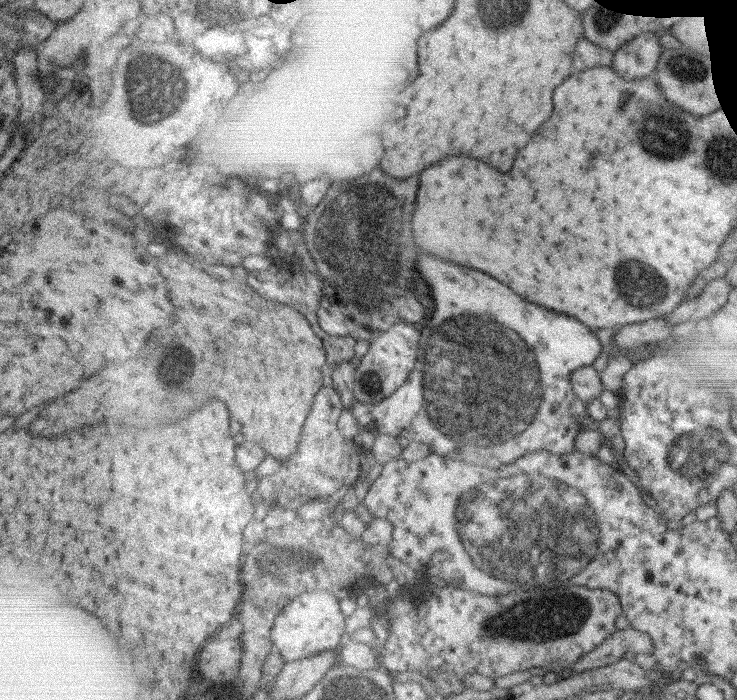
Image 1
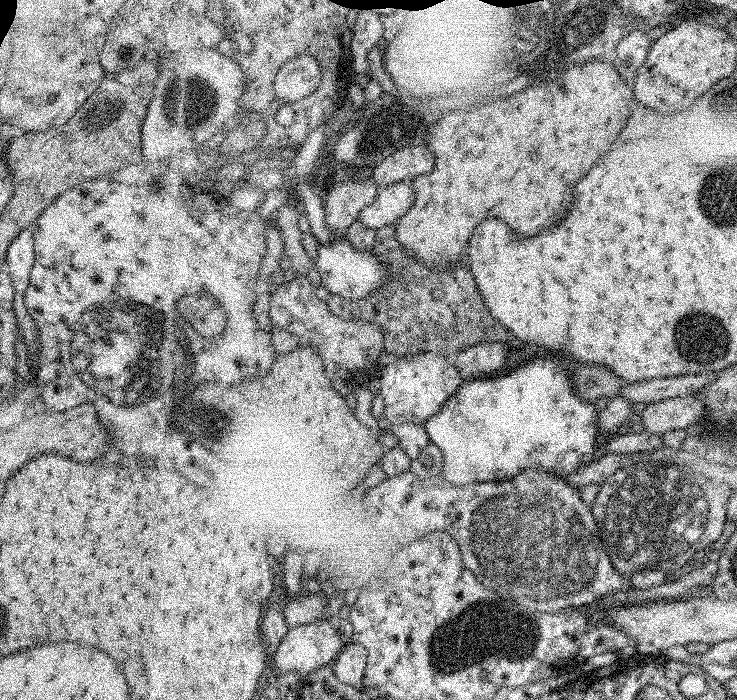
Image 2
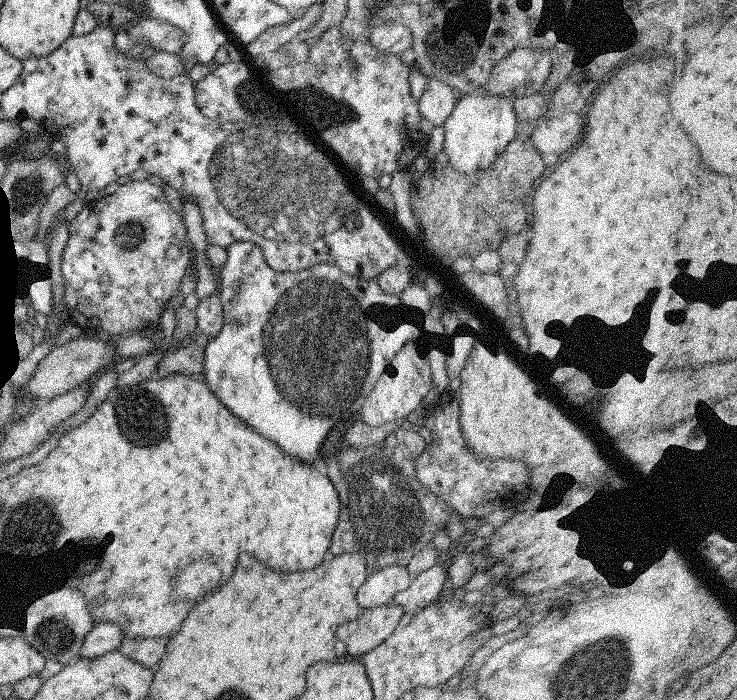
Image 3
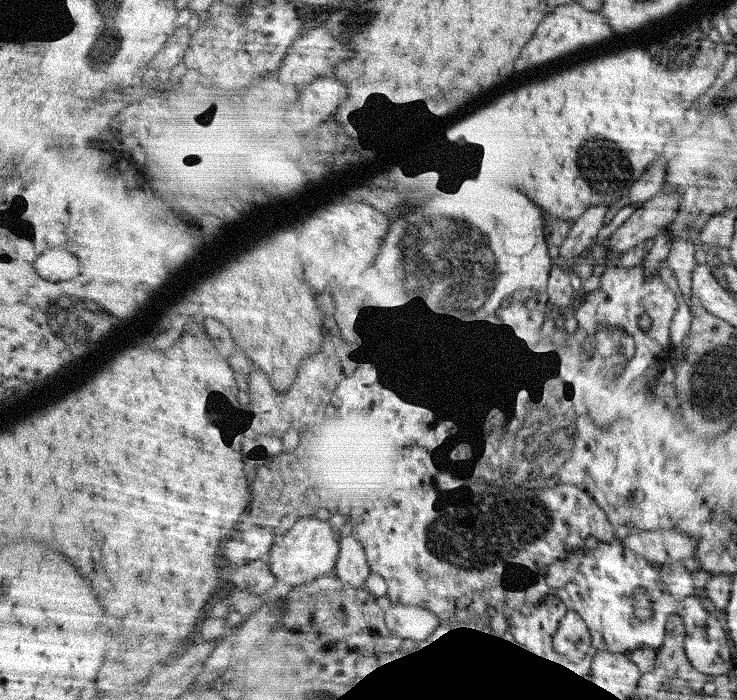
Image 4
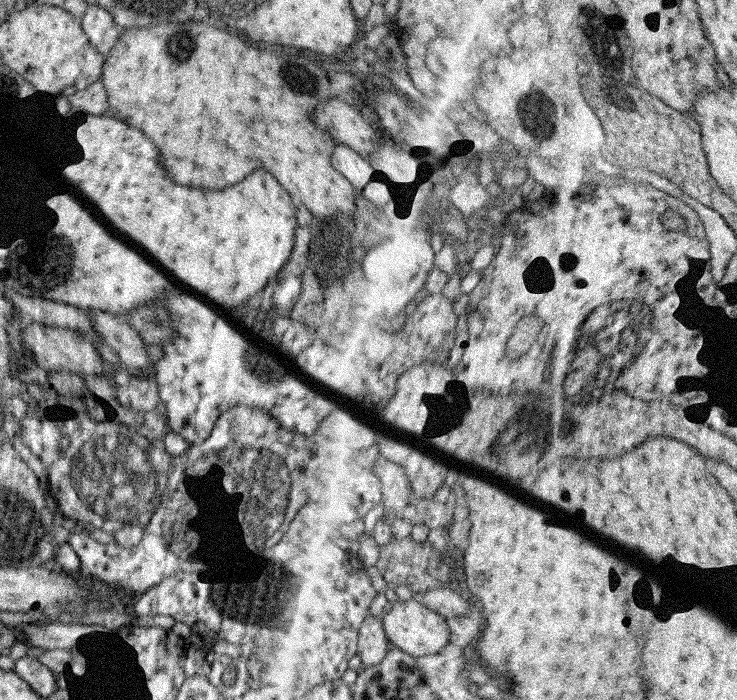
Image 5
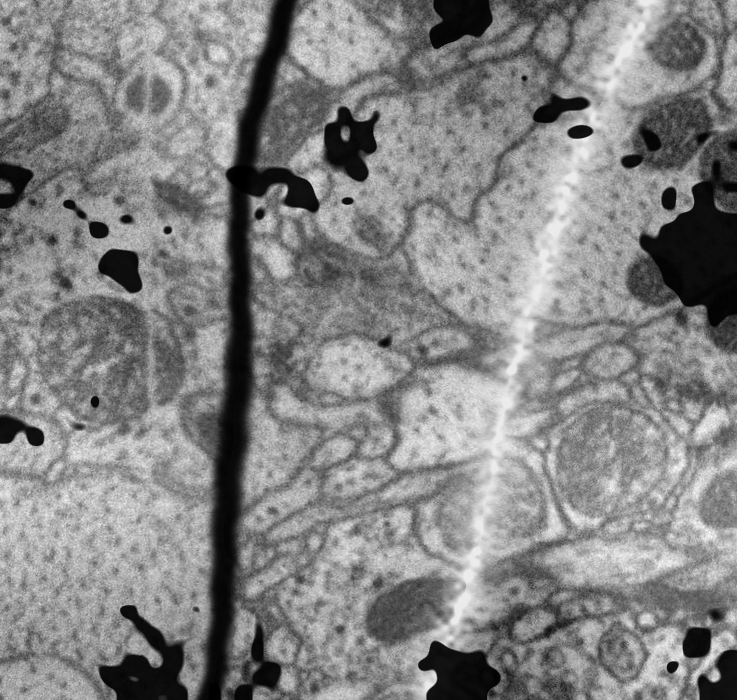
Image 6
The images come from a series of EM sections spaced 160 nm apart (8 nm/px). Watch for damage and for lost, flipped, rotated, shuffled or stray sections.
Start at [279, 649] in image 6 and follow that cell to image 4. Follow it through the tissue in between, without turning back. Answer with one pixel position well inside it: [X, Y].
[354, 567]

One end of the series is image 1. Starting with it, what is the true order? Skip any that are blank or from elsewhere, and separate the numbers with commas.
1, 3, 4, 5, 2, 6

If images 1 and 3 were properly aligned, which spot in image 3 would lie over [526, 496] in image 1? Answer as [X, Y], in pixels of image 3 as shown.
[282, 215]

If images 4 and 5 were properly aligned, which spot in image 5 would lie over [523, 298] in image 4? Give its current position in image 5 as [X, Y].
[181, 390]

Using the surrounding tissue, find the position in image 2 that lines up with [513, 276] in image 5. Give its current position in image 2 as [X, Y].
[227, 259]

